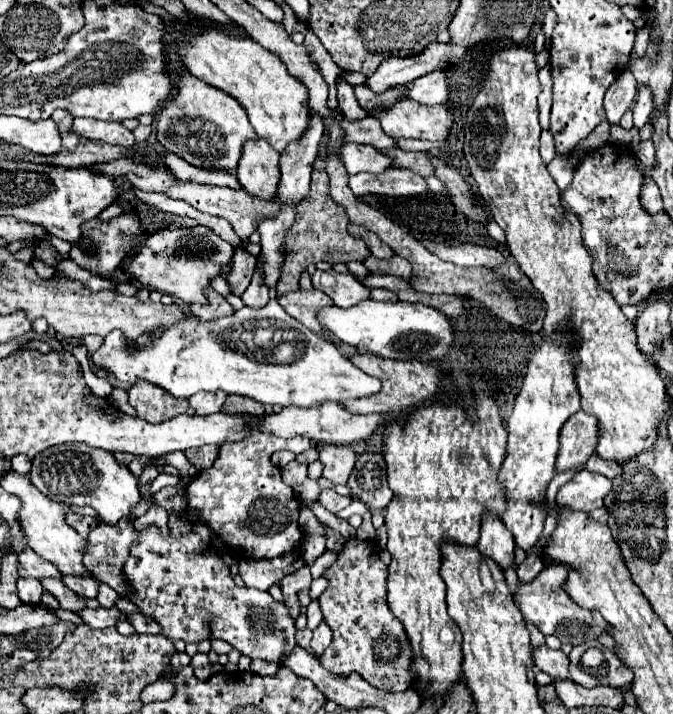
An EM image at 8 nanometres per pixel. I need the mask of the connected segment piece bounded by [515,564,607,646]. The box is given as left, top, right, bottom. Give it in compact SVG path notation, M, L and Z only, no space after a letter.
M549 564L533 582L519 586L519 590L515 594L515 602L521 610L521 614L525 616L525 620L531 620L543 634L553 634L563 644L577 646L577 644L595 640L601 634L605 634L607 622L603 620L603 616L599 612L585 610L579 604L575 604L575 600L563 590L567 576L569 576L569 566Z

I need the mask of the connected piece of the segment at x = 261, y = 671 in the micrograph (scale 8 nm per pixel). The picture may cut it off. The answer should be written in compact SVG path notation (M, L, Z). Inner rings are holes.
M255 659L252 662L251 671L260 676L273 676L280 668L279 663L267 662L261 659Z

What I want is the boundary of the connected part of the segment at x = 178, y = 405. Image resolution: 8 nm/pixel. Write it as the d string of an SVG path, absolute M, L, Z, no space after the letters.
M137 382L129 390L129 404L137 410L137 416L151 422L159 424L165 420L171 420L179 414L189 414L195 416L195 410L187 404L187 400L179 400L161 386L153 386L151 382Z

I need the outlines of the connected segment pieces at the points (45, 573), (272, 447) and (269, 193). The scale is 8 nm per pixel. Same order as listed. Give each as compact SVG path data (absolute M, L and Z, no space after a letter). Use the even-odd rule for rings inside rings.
M27 548L23 550L23 554L19 554L19 576L43 580L43 578L61 578L63 574L55 564L39 558L31 548Z
M253 428L239 442L223 442L215 464L201 470L199 476L187 484L185 512L209 526L243 558L271 560L283 556L303 538L297 522L301 504L295 498L293 488L281 480L281 470L271 464L269 456L282 449L298 455L309 448L311 440L305 436L279 438L271 432Z
M263 140L247 142L237 166L237 178L247 194L263 200L275 200L281 180L279 154Z

